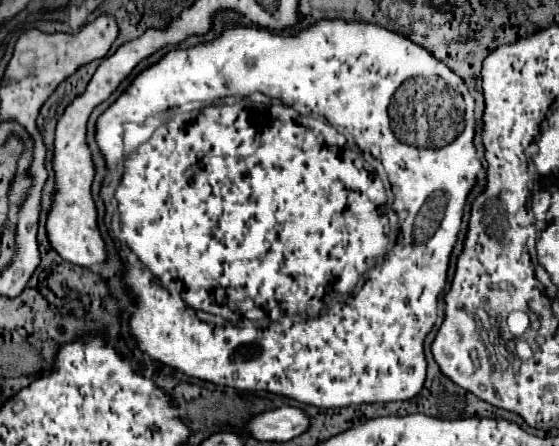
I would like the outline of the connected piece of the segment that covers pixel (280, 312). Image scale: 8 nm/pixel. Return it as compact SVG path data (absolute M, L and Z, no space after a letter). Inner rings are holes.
M322 20L322 22L318 22L318 24L316 24L316 26L312 26L312 28L306 28L306 30L302 30L302 32L300 32L300 34L296 34L296 36L294 36L294 38L290 38L290 36L288 36L288 34L272 34L272 32L268 32L268 30L264 30L264 28L246 28L246 26L228 26L228 30L224 30L224 34L222 34L222 36L220 36L220 38L216 38L216 40L212 40L212 42L208 42L208 44L200 44L200 46L196 46L196 48L178 48L178 50L172 50L172 52L168 52L168 54L166 54L166 56L164 56L164 58L162 58L162 60L160 60L160 62L158 62L158 64L154 64L154 66L150 66L150 68L148 68L148 70L144 70L144 72L142 72L142 74L140 74L140 76L136 76L136 78L134 78L134 82L132 82L132 84L130 84L130 88L128 88L128 90L126 90L126 92L124 92L124 94L122 94L122 96L120 96L120 98L118 98L118 100L116 100L116 102L114 102L114 104L112 104L112 106L110 106L110 108L108 108L108 110L106 110L106 112L104 112L104 114L102 114L102 116L100 116L100 118L98 118L98 124L96 124L96 144L98 144L98 146L100 146L100 150L102 150L102 154L104 154L104 158L106 158L106 162L108 162L108 168L110 168L110 170L116 170L116 172L120 172L120 170L122 170L122 158L126 158L126 152L127 152L127 153L129 153L129 152L132 152L132 151L134 151L134 150L135 150L135 149L136 149L136 148L137 148L137 146L138 146L138 145L140 145L140 144L142 144L142 143L144 143L144 142L146 142L146 141L147 141L147 140L148 140L148 142L146 142L146 144L142 144L142 146L140 146L140 148L138 148L138 150L136 150L136 152L134 152L134 154L130 154L130 156L128 156L128 158L126 158L126 162L124 162L124 164L126 164L126 174L124 174L124 180L122 180L122 184L120 184L120 186L118 186L118 190L116 190L116 200L118 200L118 210L120 210L120 216L122 216L122 236L120 236L120 238L122 238L122 240L126 240L126 242L128 242L128 246L130 246L130 248L132 248L132 250L134 250L134 254L136 254L136 256L138 256L138 258L140 258L140 262L142 262L142 264L144 264L144 268L146 268L146 270L150 270L150 272L152 272L152 274L154 274L154 276L156 276L156 278L158 278L158 280L162 280L162 282L166 282L166 284L168 284L168 286L170 286L170 288L172 288L172 290L176 290L176 292L180 292L180 296L182 296L182 298L184 298L184 302L186 302L186 304L188 304L188 306L190 306L190 308L194 308L194 310L208 310L208 312L212 312L212 314L218 314L218 316L222 316L222 318L224 318L224 320L230 320L230 322L238 322L238 320L242 320L242 318L248 318L248 320L262 320L262 318L268 318L268 320L270 320L270 324L272 324L272 328L258 328L258 330L256 330L256 334L250 334L250 330L246 330L246 328L232 328L232 326L212 326L212 324L208 324L208 322L204 322L204 320L200 320L200 318L198 318L198 314L194 314L194 310L186 310L186 306L182 306L182 298L174 298L174 294L170 294L170 290L166 290L166 286L162 286L162 282L158 282L158 286L150 286L150 290L142 290L142 302L140 302L140 304L138 304L138 310L136 310L136 314L134 314L134 316L132 316L132 322L130 322L130 328L132 328L132 330L134 330L134 338L136 338L136 340L138 340L138 346L140 346L140 350L142 350L142 352L144 352L144 354L148 354L148 356L150 356L150 358L154 358L154 360L158 360L158 362L162 362L162 364L166 364L166 366L172 366L172 368L176 368L176 370L182 370L182 372L184 372L184 374L188 374L188 376L194 376L194 378L200 378L200 380L208 380L208 382L214 382L214 384L222 384L222 386L232 386L232 388L236 388L236 390L248 390L248 392L258 392L258 390L268 390L268 392L274 392L274 394L284 394L284 396L288 396L288 398L294 398L294 400L298 400L298 402L304 402L304 404L314 404L314 406L322 406L322 408L342 408L342 406L350 406L350 404L366 404L366 402L392 402L392 400L410 400L410 398L414 398L414 396L416 396L416 394L418 394L418 392L420 392L420 390L422 390L422 386L424 386L424 380L426 380L426 372L424 372L424 370L426 370L426 364L424 364L424 338L426 338L426 334L428 334L428 332L430 332L430 330L432 330L432 326L434 326L434 322L436 322L436 308L438 308L438 294L440 294L440 292L442 292L442 288L444 288L444 284L446 284L446 272L448 272L448 260L450 260L450 252L452 252L452 248L454 248L454 242L456 242L456 236L458 236L458 232L460 232L460 224L462 224L462 208L464 208L464 202L466 202L466 198L468 198L468 194L470 194L470 190L472 190L472 186L474 186L474 182L476 182L476 174L478 174L478 172L480 172L480 168L482 168L482 164L480 164L480 160L478 160L478 158L476 158L476 148L474 148L474 142L472 142L472 138L474 138L474 102L472 102L472 98L470 98L470 94L468 94L468 88L466 88L466 86L464 86L464 82L462 82L462 78L458 78L458 76L456 76L456 74L454 74L454 72L452 72L452 70L450 70L450 68L448 68L448 66L444 66L444 64L442 64L442 62L438 62L438 60L436 60L436 58L434 58L434 56L432 56L432 54L430 54L430 52L426 52L426 50L424 50L424 48L420 48L420 46L418 46L418 44L414 44L414 42L410 42L410 40L408 40L408 38L404 38L404 36L400 36L400 34L394 34L394 32L388 32L388 30L386 30L386 28L380 28L380 26L374 26L374 24L364 24L364 22L344 22L344 20L334 20L334 22L332 22L332 20ZM432 74L436 74L436 76L440 76L440 78L444 78L444 80L446 80L446 82L448 82L448 86L452 86L452 88L454 88L454 90L458 90L458 92L460 92L460 94L462 94L462 96L464 96L464 102L466 102L466 126L464 126L464 130L462 130L462 134L460 134L460 136L458 136L458 138L456 138L456 140L452 140L452 142L450 142L450 144L448 144L448 146L442 146L442 148L414 148L414 146L408 146L408 144L404 144L404 142L400 142L400 140L398 140L398 138L396 138L396 136L394 136L394 132L392 132L392 128L390 128L390 116L388 116L388 106L390 106L390 100L392 100L392 96L394 96L394 92L396 92L396 90L398 90L398 88L400 88L400 86L402 86L402 84L404 84L404 82L406 82L406 80L408 80L408 78L414 78L414 76L424 76L424 78L428 78L428 76L432 76ZM256 90L258 90L258 92L262 92L262 94L264 94L264 96L268 96L268 98L272 98L272 100L280 100L280 104L278 104L278 106L272 106L272 108L268 108L268 110L258 110L258 112L252 112L252 110L244 110L244 106L242 106L242 104L236 104L236 106L231 106L231 105L233 105L233 104L234 104L234 102L235 102L235 99L234 99L234 98L238 98L238 96L250 96L250 94L254 94L254 92L256 92ZM200 102L202 102L202 104L214 104L214 102L215 102L215 105L222 105L222 104L223 104L223 105L229 105L229 106L220 106L220 108L214 108L214 106L208 106L208 108L204 108L204 110L202 110L202 109L203 109L203 107L202 107L202 106L201 106L201 103L200 103ZM178 107L179 107L179 108L184 108L184 109L183 109L183 110L182 110L182 112L189 112L189 113L191 113L191 112L194 112L194 111L195 111L195 112L196 112L196 114L194 114L194 118L192 118L192 120L186 120L186 114L176 114L176 116L174 116L174 118L168 118L168 120L166 120L166 122L164 122L164 124L162 124L162 126L160 126L160 124L161 124L161 122L162 122L162 112L164 112L164 111L166 111L166 110L171 110L171 109L177 109L177 108L178 108ZM317 112L318 112L318 114L322 114L322 117L323 117L323 118L324 118L324 119L325 119L325 120L326 120L326 121L328 121L328 122L329 122L329 123L330 123L330 124L332 124L332 126L330 126L330 124L328 124L328 122L324 122L324 120L316 120L316 118L312 118L312 116L308 116L308 115L310 115L310 114L313 114L313 113L317 113ZM334 126L338 126L338 128L344 128L344 130L346 130L346 132L348 132L348 134L352 134L352 138L354 138L354 142L356 142L356 146L358 146L358 148L356 148L356 149L357 149L357 150L358 150L358 151L360 151L360 150L362 150L362 152L368 152L368 154L372 154L372 156L374 156L374 158L376 158L376 160L378 160L378 162L380 162L380 164L382 164L382 166L384 166L384 170L386 170L386 174L388 174L388 178L390 178L390 184L392 184L392 192L394 192L394 204L392 204L392 210L394 210L394 212L396 212L396 214L398 214L398 218L400 218L400 232L398 232L398 240L396 240L396 244L394 244L394 246L392 246L392 248L390 248L390 250L388 250L388 236L386 236L386 230L388 230L388 228L386 228L386 220L384 220L384 218L380 218L380 214L378 214L378 212L379 212L379 208L380 208L380 206L382 206L382 205L384 205L384 204L385 204L385 202L386 202L386 200L387 200L387 197L386 197L386 192L385 192L385 188L384 188L384 185L383 185L383 183L382 183L382 181L381 181L381 180L380 180L380 179L379 179L379 177L378 177L378 176L377 176L377 175L376 175L376 174L375 174L375 171L374 171L374 169L373 169L373 168L372 168L372 167L371 167L371 166L370 166L370 165L369 165L369 164L368 164L368 162L366 162L366 160L364 160L364 158L362 158L362 156L358 156L358 154L354 154L354 152L352 152L352 148L350 148L350 146L346 146L346 138L344 138L344 136L342 136L342 134L340 134L340 132L338 132L338 130L336 130L336 128L334 128ZM304 156L308 156L308 158L310 158L310 166L314 166L314 168L310 168L310 172L308 172L308 176L306 176L306 160L304 160Z

